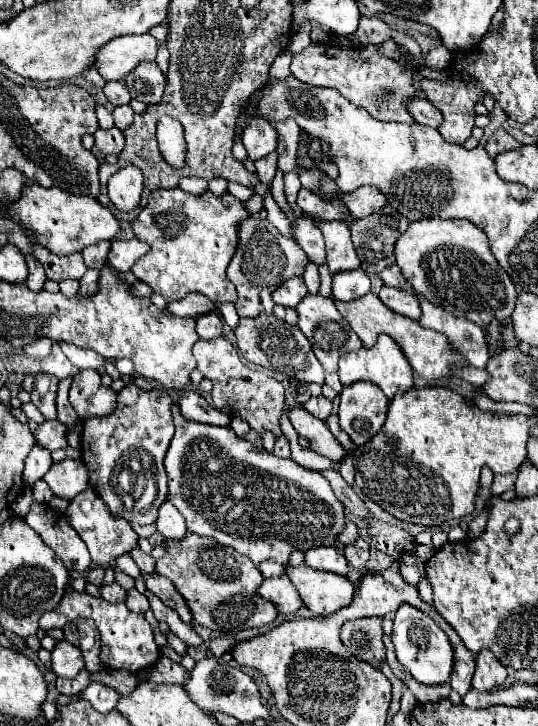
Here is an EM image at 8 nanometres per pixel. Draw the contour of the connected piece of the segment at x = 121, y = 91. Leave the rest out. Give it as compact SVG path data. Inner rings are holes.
M106 83L104 85L104 95L112 105L124 105L130 103L130 93L122 83Z

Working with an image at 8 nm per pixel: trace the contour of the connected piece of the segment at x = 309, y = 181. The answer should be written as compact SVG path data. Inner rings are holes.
M300 169L300 181L302 181L302 187L304 187L304 189L310 189L310 191L314 191L314 193L320 193L320 189L318 189L320 177L324 177L322 171L316 171L316 169L304 171L304 169Z

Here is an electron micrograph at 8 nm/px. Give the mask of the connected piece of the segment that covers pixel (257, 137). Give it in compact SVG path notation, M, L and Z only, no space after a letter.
M254 117L254 121L250 121L250 125L246 125L246 129L242 131L242 143L248 151L248 157L256 161L276 149L278 135L264 117Z

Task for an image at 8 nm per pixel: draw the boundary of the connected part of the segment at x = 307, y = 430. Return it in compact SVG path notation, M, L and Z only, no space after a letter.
M300 405L292 407L288 411L288 417L290 417L294 429L298 431L298 435L302 435L304 439L310 441L312 451L316 451L318 455L322 455L322 457L326 457L326 459L330 459L334 463L340 463L346 457L346 451L334 439L334 435L330 433L330 429L326 427L324 421L316 419L314 415L310 415Z

